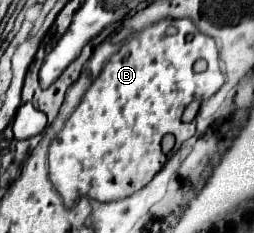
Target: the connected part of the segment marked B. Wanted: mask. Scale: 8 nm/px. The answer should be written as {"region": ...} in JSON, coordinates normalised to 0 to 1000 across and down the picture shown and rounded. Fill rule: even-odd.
{"region":[[[744,77],[634,86],[563,137],[539,137],[469,206],[461,232],[437,240],[358,378],[335,395],[295,481],[256,524],[248,558],[193,627],[193,764],[240,833],[256,884],[280,893],[319,841],[390,867],[445,867],[555,815],[665,678],[634,652],[634,592],[673,567],[697,601],[697,627],[752,592],[768,575],[768,541],[720,532],[720,472],[768,421],[831,421],[870,369],[878,309],[862,300],[854,197],[839,163],[791,146]],[[783,249],[807,249],[823,292],[791,318],[768,318],[760,266]]]}

